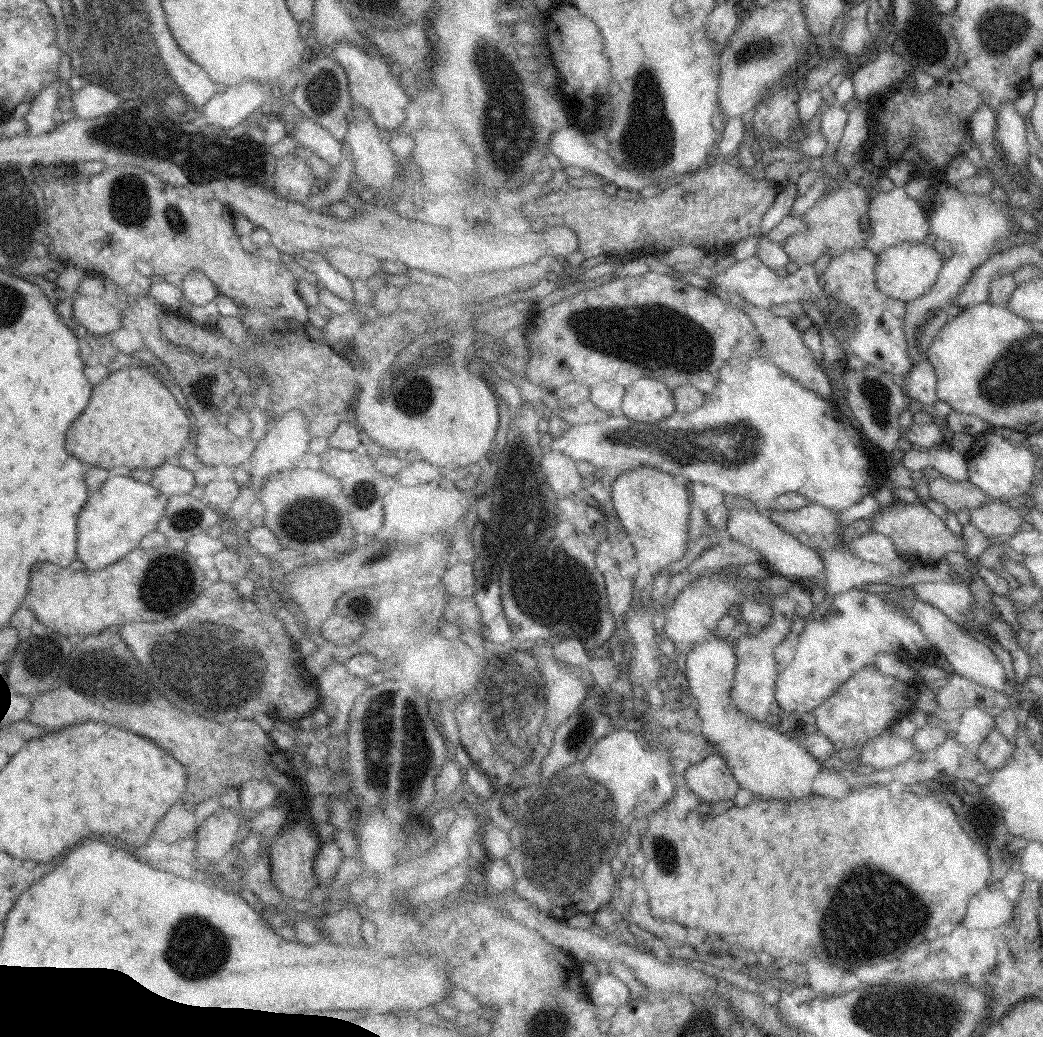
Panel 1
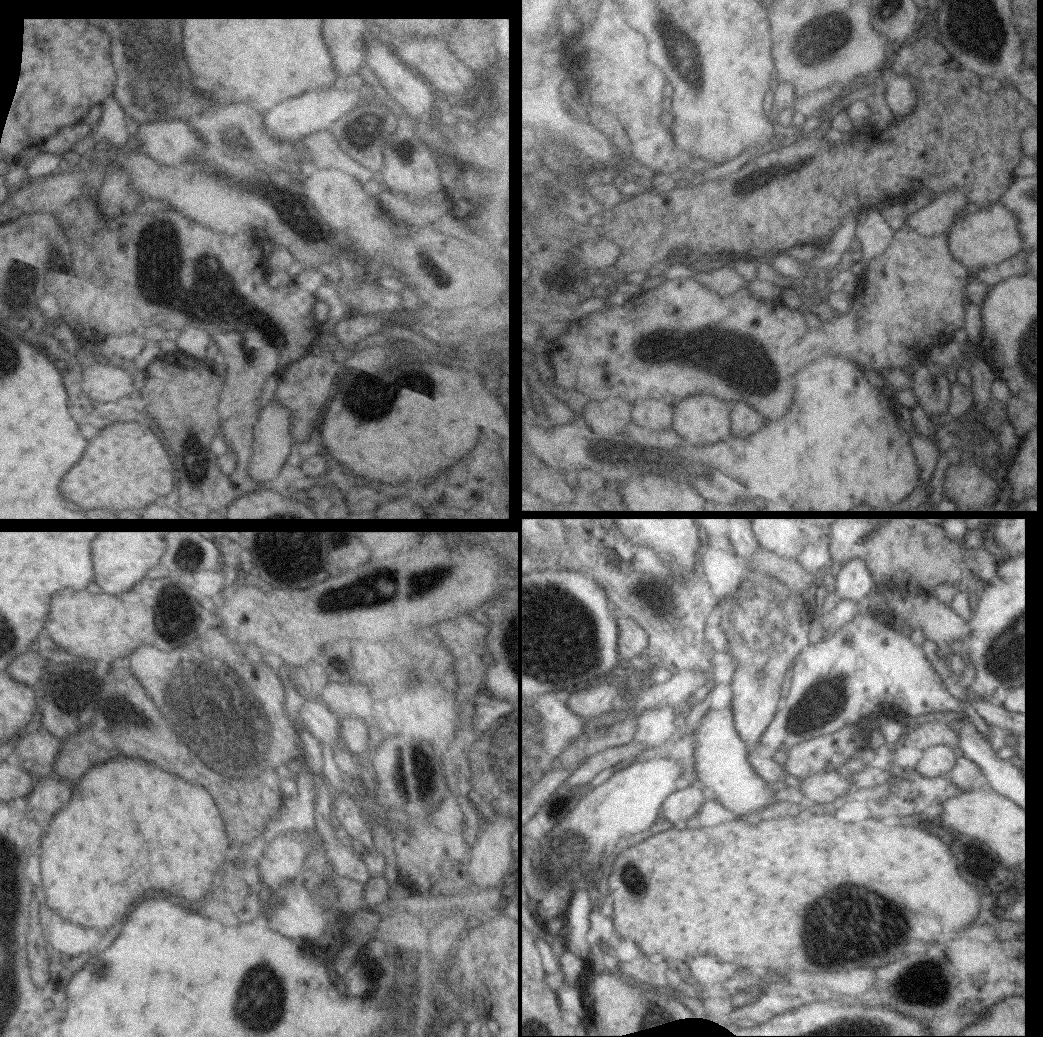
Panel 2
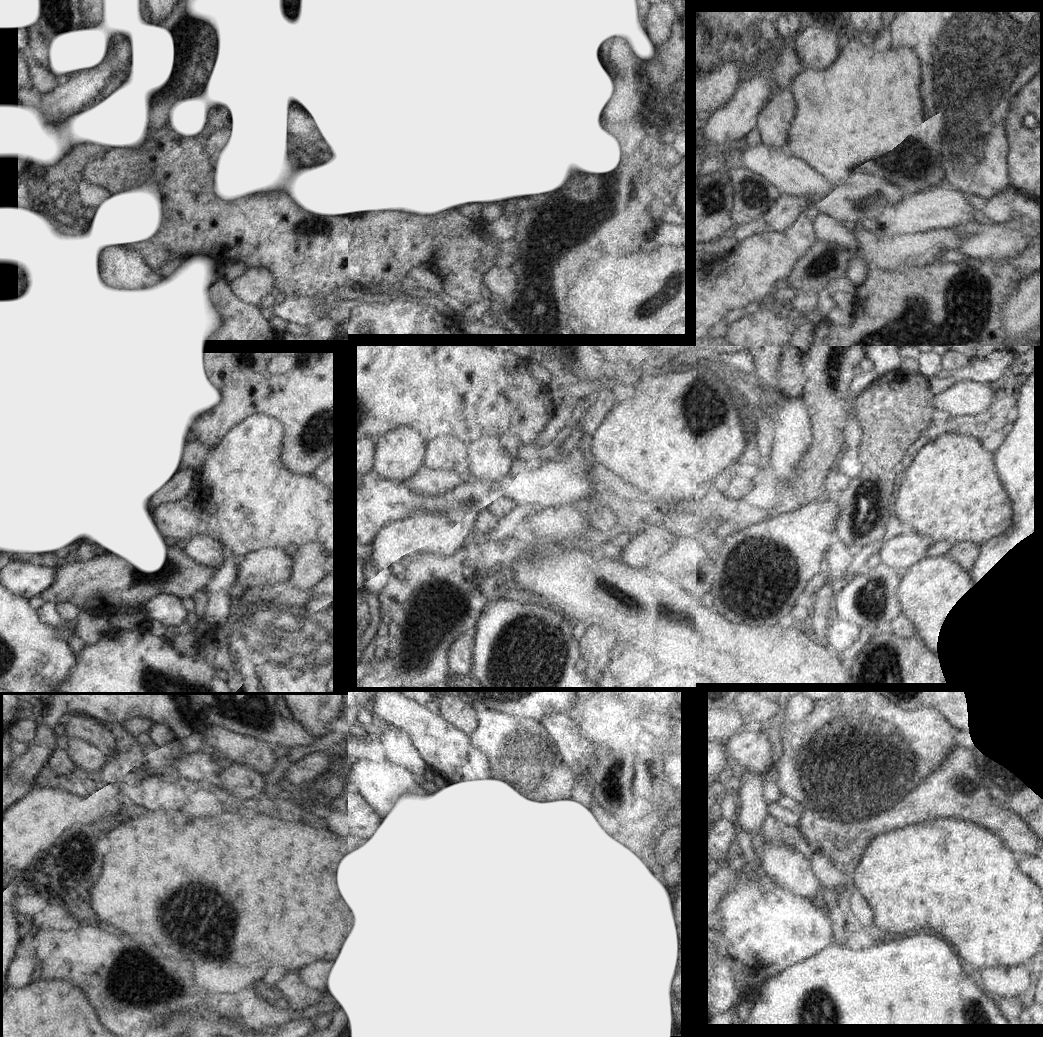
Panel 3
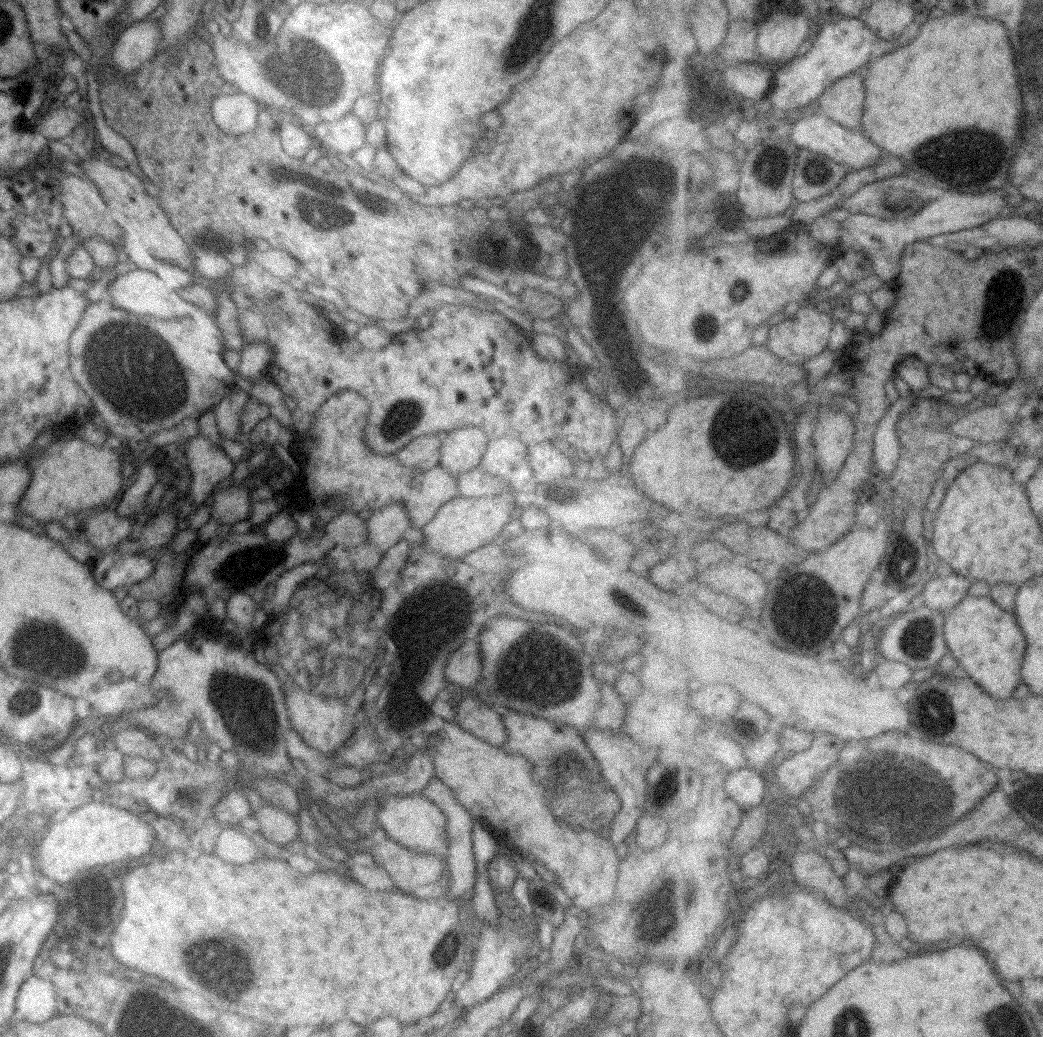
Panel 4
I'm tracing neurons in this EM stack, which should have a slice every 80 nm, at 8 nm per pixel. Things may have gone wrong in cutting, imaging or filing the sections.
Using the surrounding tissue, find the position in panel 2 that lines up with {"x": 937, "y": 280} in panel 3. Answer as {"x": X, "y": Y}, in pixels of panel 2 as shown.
{"x": 188, "y": 234}

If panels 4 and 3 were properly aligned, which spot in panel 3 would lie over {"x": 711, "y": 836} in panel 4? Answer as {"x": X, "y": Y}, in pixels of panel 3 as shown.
{"x": 654, "y": 817}

